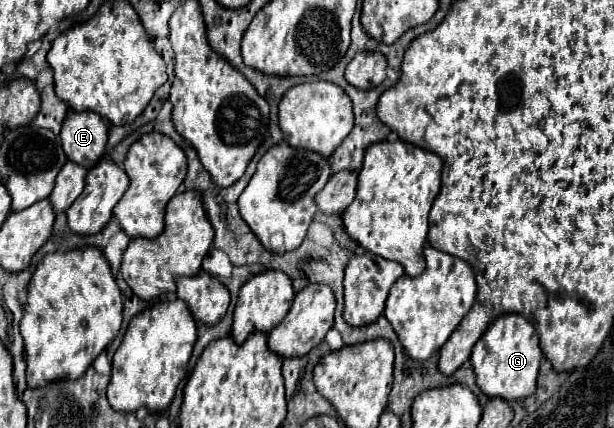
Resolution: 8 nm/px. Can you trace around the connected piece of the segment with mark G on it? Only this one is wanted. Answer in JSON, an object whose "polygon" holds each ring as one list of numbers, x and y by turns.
{"polygon":[[503,314,491,322,491,326,485,330,485,334,473,346,471,366,475,370,477,386,481,388,481,392,485,392,489,398,503,398,507,402,515,402,515,400,525,400,535,394,541,358,543,358,543,352,539,348,539,336,537,336,533,324,519,314]]}

